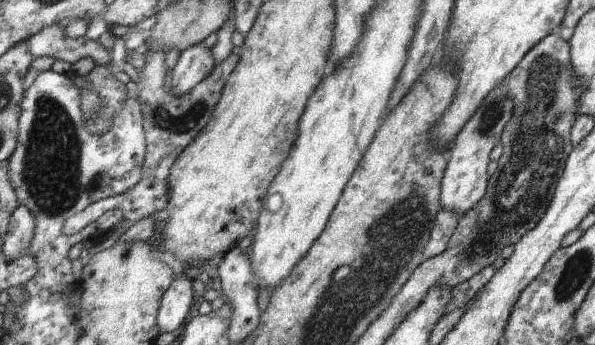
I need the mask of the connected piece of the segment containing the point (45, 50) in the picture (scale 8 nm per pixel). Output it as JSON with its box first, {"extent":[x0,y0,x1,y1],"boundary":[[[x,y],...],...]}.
{"extent":[27,25,112,66],"boundary":[[[49,25],[27,40],[27,49],[34,58],[49,56],[71,64],[81,57],[90,57],[99,66],[112,66],[111,51],[98,40],[68,37],[63,27]]]}

